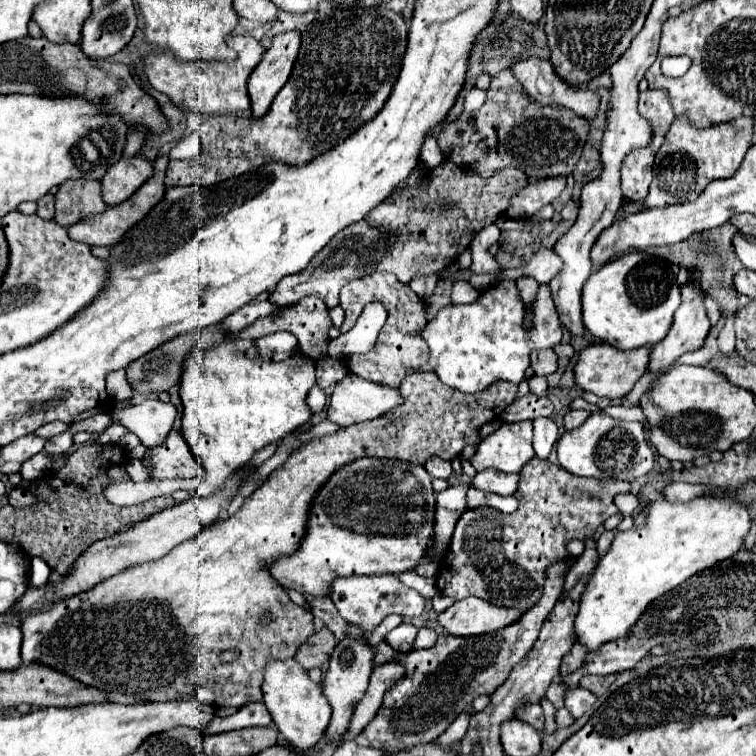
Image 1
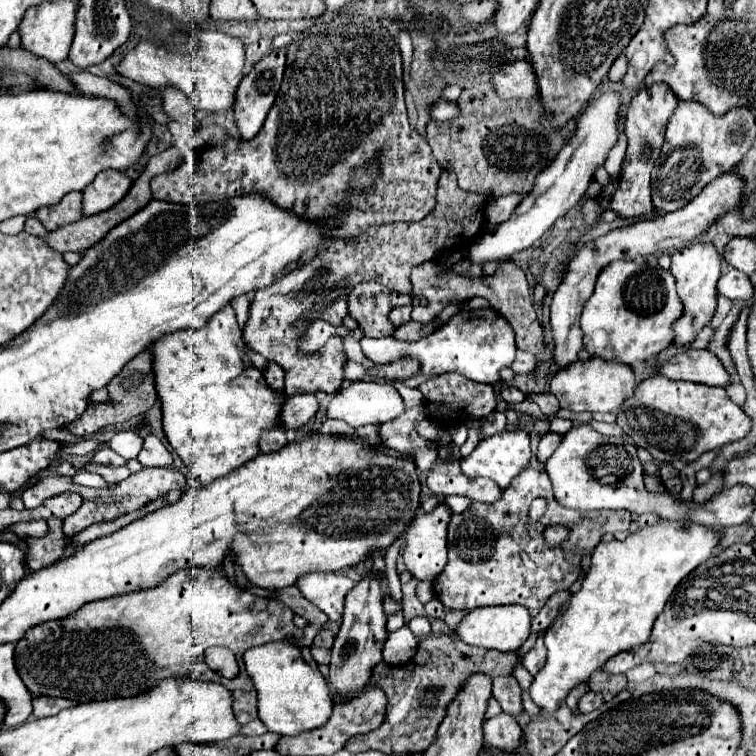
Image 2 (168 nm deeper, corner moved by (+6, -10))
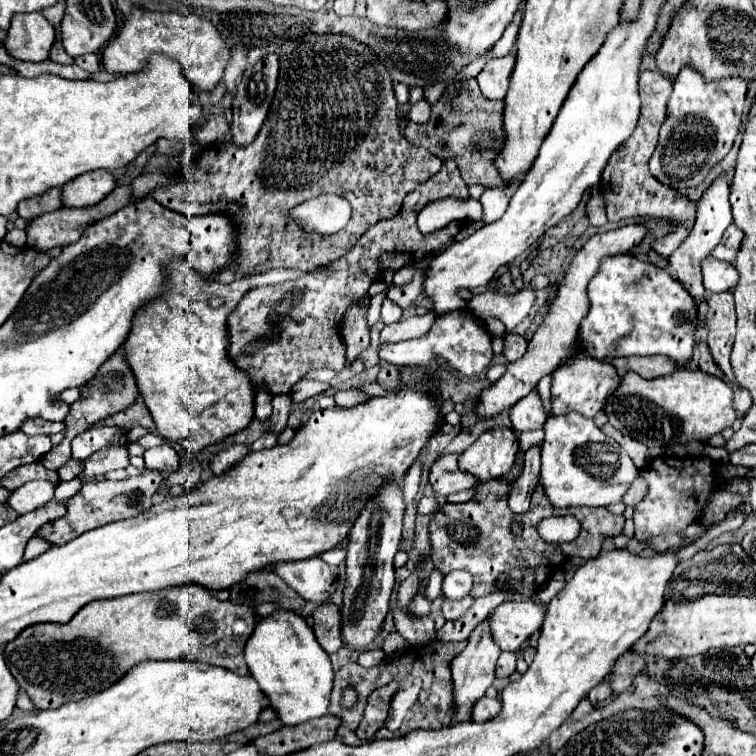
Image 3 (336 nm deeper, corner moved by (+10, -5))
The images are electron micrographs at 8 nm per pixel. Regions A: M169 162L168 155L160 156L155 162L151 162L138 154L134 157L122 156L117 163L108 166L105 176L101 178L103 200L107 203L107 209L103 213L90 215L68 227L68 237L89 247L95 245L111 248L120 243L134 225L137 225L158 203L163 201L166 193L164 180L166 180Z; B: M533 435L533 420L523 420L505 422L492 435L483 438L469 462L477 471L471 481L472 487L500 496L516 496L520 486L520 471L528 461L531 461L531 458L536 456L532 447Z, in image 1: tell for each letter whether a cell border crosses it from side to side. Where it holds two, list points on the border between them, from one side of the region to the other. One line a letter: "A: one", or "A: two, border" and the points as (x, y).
A: two, border (154, 162), (153, 172), (149, 179), (125, 200), (107, 206)
B: two, border (477, 472), (487, 467), (492, 467), (502, 472), (516, 472), (519, 474)

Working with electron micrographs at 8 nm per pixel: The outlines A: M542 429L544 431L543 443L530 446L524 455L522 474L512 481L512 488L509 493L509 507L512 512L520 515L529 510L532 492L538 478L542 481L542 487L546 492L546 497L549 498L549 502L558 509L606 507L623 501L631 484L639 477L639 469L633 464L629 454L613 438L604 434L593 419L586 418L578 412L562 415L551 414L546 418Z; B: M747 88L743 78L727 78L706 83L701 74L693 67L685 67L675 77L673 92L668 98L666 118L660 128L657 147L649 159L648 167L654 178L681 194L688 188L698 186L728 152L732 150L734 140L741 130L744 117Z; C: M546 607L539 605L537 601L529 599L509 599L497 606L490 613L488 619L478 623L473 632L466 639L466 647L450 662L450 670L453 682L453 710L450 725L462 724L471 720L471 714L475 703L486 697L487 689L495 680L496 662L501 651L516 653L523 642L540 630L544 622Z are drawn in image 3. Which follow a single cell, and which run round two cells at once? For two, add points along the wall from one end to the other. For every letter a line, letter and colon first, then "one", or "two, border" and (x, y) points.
A: two, border (540, 445), (540, 461), (539, 477)
B: one
C: two, border (488, 619), (487, 623), (491, 637), (501, 650)

